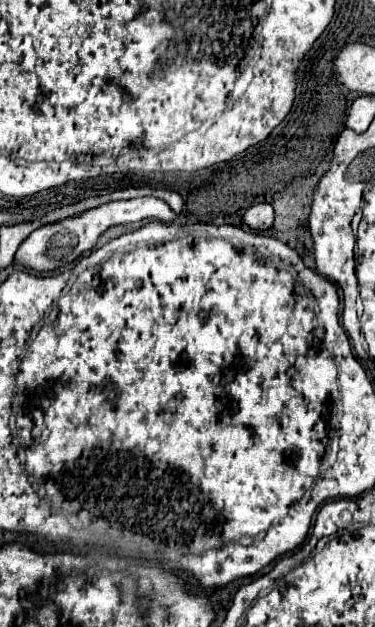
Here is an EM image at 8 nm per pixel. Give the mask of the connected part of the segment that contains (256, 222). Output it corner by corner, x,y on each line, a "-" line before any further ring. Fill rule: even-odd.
269,203
253,205
245,211
243,221
251,231
267,231
273,225
273,207

